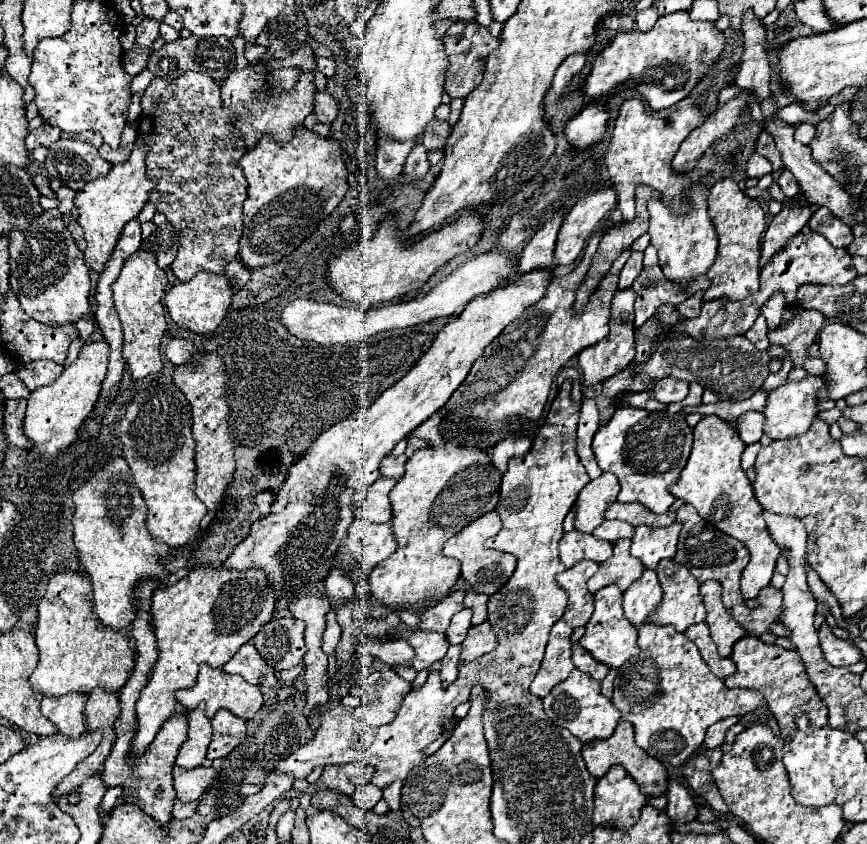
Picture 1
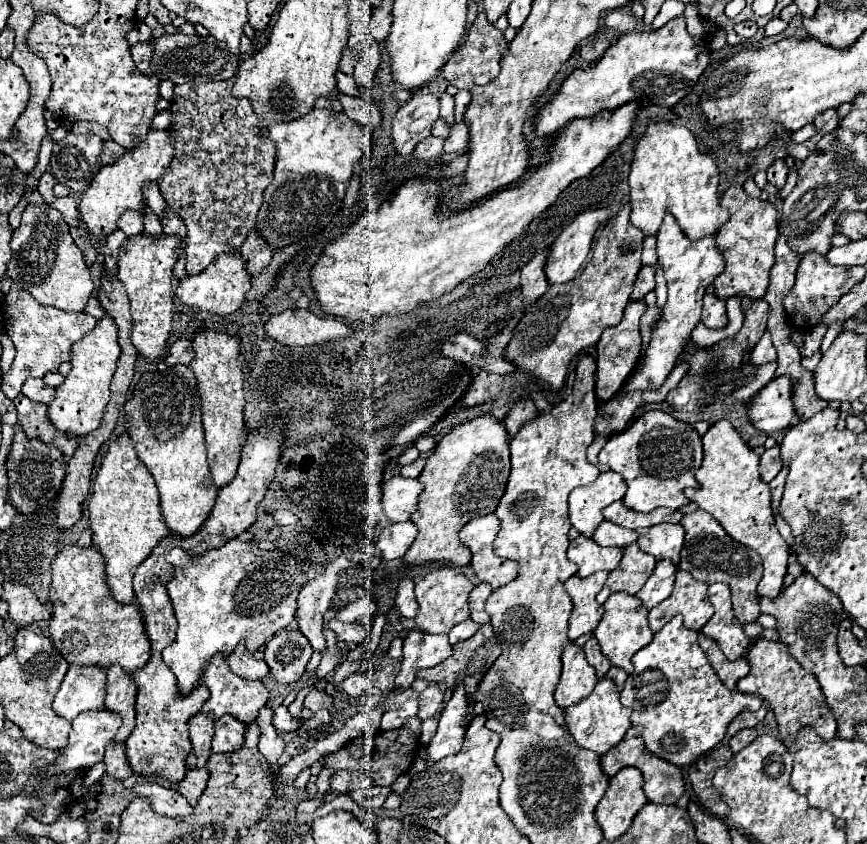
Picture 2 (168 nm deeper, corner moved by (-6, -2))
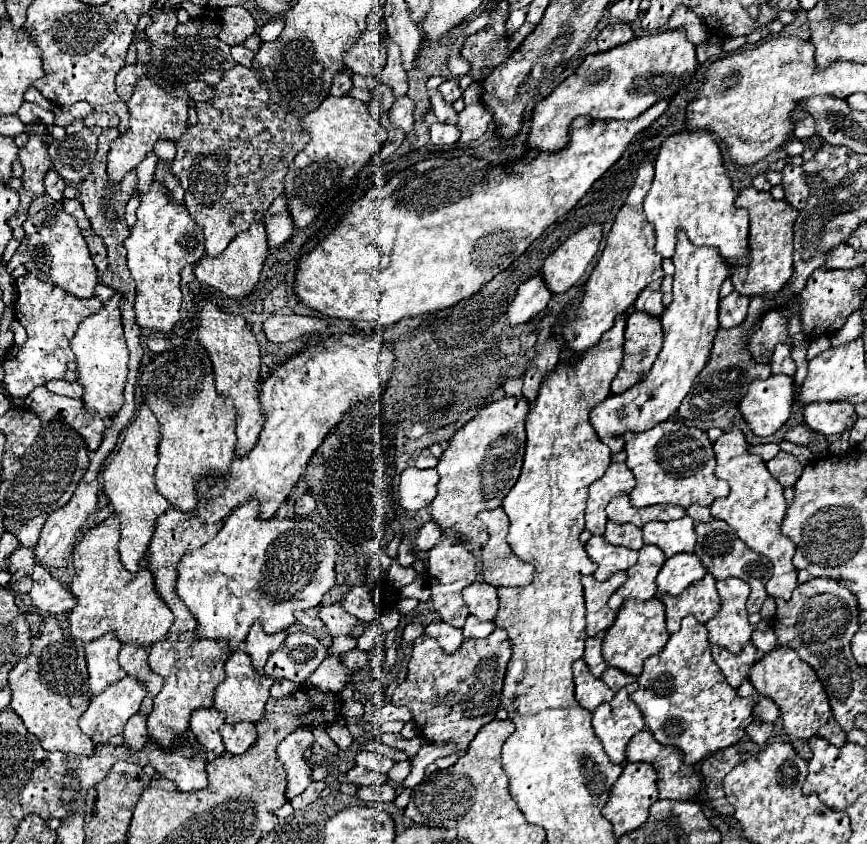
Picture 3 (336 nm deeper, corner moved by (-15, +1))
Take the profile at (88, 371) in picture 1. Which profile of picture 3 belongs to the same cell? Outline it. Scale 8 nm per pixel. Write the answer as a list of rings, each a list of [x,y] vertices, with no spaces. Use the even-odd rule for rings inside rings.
[[[115,292],[97,314],[85,318],[79,324],[75,336],[71,338],[71,348],[77,356],[77,374],[79,374],[77,380],[79,384],[85,386],[83,402],[87,410],[99,412],[101,418],[115,416],[123,406],[123,388],[127,378],[129,352],[127,352],[127,344],[123,336],[119,300],[121,300],[121,294]]]

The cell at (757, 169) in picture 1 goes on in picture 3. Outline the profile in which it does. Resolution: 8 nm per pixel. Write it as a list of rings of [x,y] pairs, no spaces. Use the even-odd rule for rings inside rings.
[[[787,164],[781,172],[783,176],[783,190],[785,190],[785,200],[795,206],[797,210],[801,210],[803,206],[807,206],[807,198],[809,198],[809,186],[805,184],[803,176],[803,168],[801,166],[793,166],[793,164]]]

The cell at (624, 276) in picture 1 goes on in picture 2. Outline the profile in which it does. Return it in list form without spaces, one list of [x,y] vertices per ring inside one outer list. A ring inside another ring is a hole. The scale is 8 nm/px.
[[[644,265],[640,271],[638,271],[638,277],[634,281],[634,289],[632,289],[632,299],[638,301],[638,299],[644,299],[646,293],[650,293],[654,289],[654,269],[650,265]]]

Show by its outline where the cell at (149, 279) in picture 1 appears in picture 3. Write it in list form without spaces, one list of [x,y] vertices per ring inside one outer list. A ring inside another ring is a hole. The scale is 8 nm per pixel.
[[[153,180],[151,190],[139,194],[139,200],[141,204],[137,208],[137,222],[131,228],[129,238],[125,240],[129,270],[137,284],[137,324],[153,332],[169,334],[179,320],[179,274],[187,264],[195,264],[205,254],[203,228],[199,228],[197,222],[191,220],[185,204],[173,202],[167,188],[157,180]]]

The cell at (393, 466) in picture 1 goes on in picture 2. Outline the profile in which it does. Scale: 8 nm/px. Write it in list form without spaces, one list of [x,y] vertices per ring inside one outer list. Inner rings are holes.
[[[418,457],[414,463],[404,465],[404,467],[400,469],[400,475],[404,475],[404,477],[418,477],[422,469],[424,469],[424,457]]]

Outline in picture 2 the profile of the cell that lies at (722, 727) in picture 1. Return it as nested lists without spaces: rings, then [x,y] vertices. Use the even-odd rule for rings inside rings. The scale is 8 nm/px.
[[[764,701],[764,705],[760,707],[760,711],[754,711],[754,713],[750,713],[750,711],[742,711],[742,713],[728,725],[726,739],[734,737],[738,731],[742,731],[742,729],[746,729],[746,727],[756,727],[756,725],[764,719],[766,713],[768,713],[768,705],[766,705],[766,701]]]

